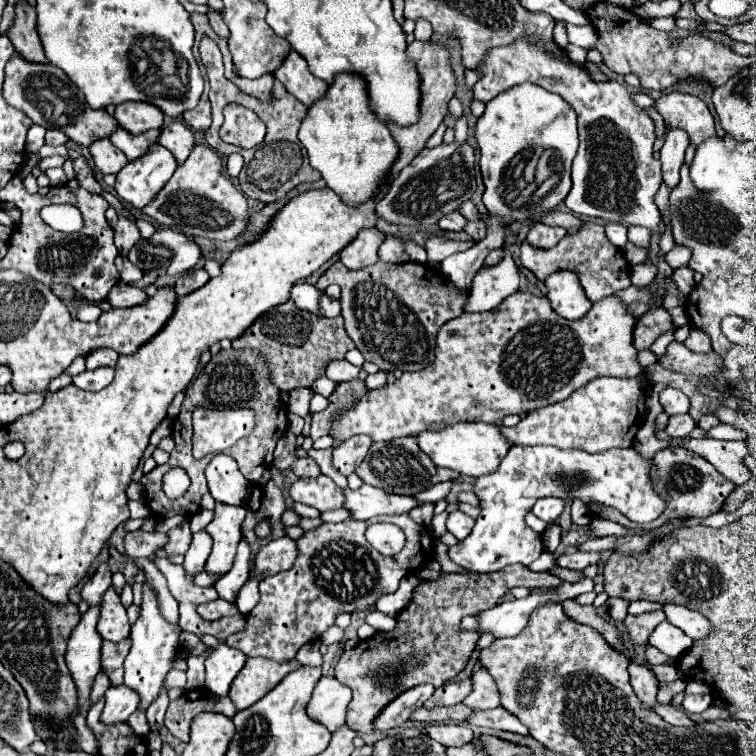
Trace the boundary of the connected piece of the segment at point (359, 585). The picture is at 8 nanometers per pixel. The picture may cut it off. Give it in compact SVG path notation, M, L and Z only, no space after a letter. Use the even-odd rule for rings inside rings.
M404 513L396 517L382 515L370 521L322 523L298 539L298 549L300 553L292 569L260 581L260 601L248 615L244 631L226 639L230 647L240 649L246 657L262 655L272 661L296 659L298 649L320 639L340 613L372 609L382 595L398 589L402 577L424 569L434 555L434 539L427 528L412 523ZM372 523L398 525L406 535L404 549L394 557L382 557L378 551L370 551L364 531Z

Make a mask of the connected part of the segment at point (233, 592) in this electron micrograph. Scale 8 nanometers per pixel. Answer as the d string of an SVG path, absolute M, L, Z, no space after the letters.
M242 541L238 545L238 553L236 553L236 561L234 561L234 567L222 577L216 581L216 591L222 599L228 599L228 601L234 601L238 597L238 591L240 587L246 583L246 579L250 577L250 569L248 569L248 559L250 559L250 547L246 541Z

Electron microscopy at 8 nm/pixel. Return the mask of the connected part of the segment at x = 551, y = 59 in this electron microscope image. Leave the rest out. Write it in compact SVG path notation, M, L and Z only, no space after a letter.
M516 37L510 45L502 47L492 47L486 51L482 63L474 69L480 79L474 85L474 99L488 103L494 99L498 93L530 81L546 91L558 93L564 101L570 103L570 107L578 115L578 133L580 133L580 149L574 157L572 163L572 189L566 197L566 207L582 217L594 217L594 219L604 219L612 223L622 223L622 225L642 225L646 227L652 235L660 235L660 211L654 203L656 191L662 185L662 173L660 173L660 159L654 157L654 121L632 103L630 99L630 87L616 83L616 81L594 81L584 67L574 65L570 61L564 61L562 55L556 55L550 51L540 39L536 37Z

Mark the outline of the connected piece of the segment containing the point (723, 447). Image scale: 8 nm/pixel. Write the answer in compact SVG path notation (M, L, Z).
M672 437L668 441L672 447L680 447L692 453L702 455L704 459L708 459L726 479L730 479L734 485L744 485L746 481L752 479L752 473L746 469L746 465L742 463L742 457L748 453L748 441L718 441L718 439L694 439L694 437Z

